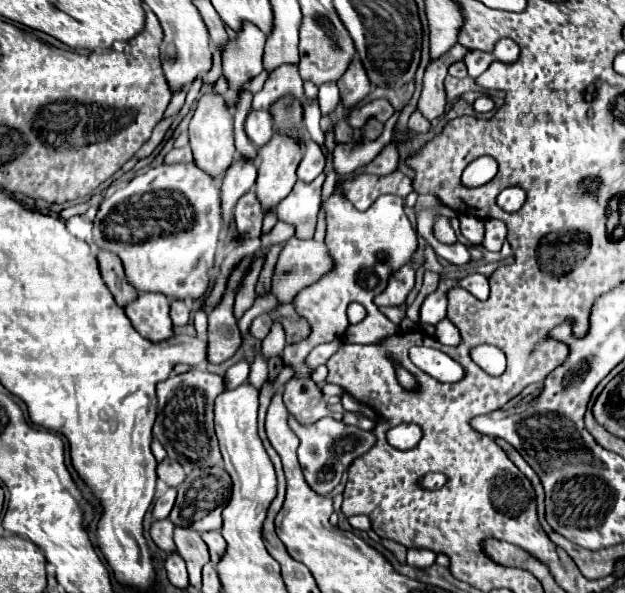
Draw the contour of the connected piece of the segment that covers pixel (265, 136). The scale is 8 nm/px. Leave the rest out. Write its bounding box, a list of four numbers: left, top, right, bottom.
[244,111,272,147]

